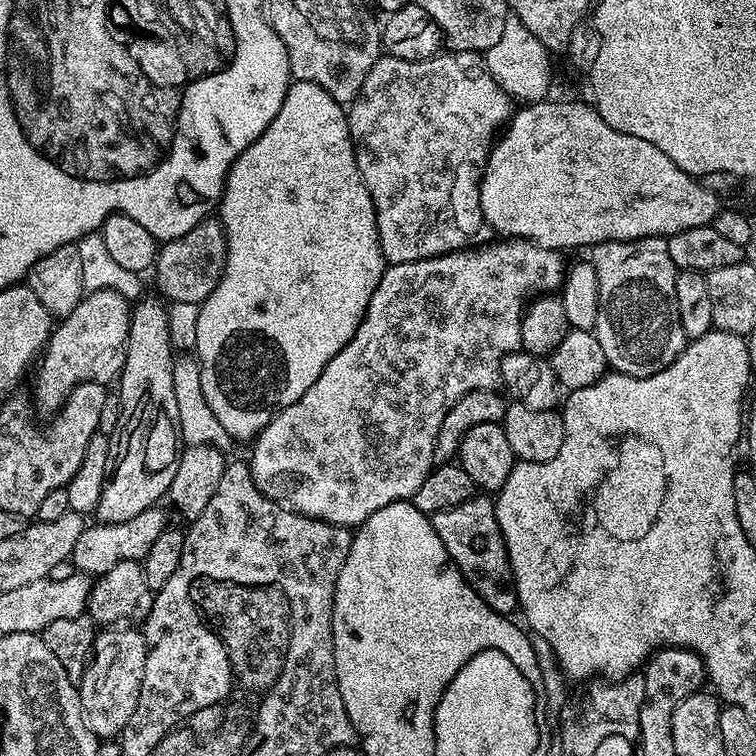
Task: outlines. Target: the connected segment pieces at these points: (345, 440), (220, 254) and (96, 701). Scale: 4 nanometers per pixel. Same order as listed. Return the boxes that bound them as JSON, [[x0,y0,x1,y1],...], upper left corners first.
[[251,238,566,526],[154,218,226,306],[78,626,148,741]]

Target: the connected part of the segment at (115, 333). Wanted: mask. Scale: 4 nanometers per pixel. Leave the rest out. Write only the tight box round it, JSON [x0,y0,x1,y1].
[34,289,134,418]

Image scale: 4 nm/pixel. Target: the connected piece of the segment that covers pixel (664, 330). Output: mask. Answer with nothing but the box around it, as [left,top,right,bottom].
[590,236,686,376]

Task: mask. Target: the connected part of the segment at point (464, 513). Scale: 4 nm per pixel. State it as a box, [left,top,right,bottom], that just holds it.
[430,494,518,614]

